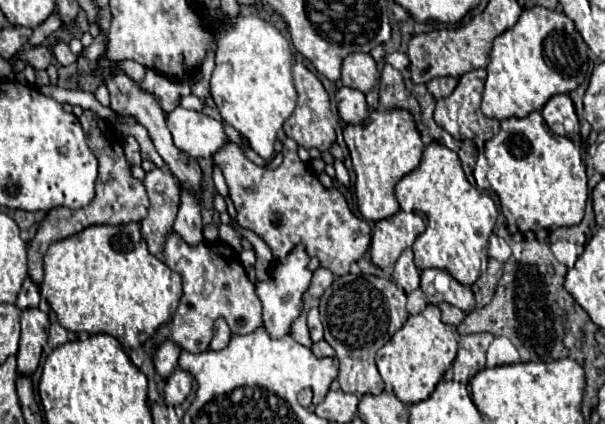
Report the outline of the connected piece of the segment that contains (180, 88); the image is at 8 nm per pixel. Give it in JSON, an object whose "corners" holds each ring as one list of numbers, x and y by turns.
{"corners":[[147,70,147,76,143,82,139,82,141,88,155,94,161,102,163,112,171,112,175,106,179,106,179,98,189,94,189,82,175,82,167,76,161,76,153,70]]}

